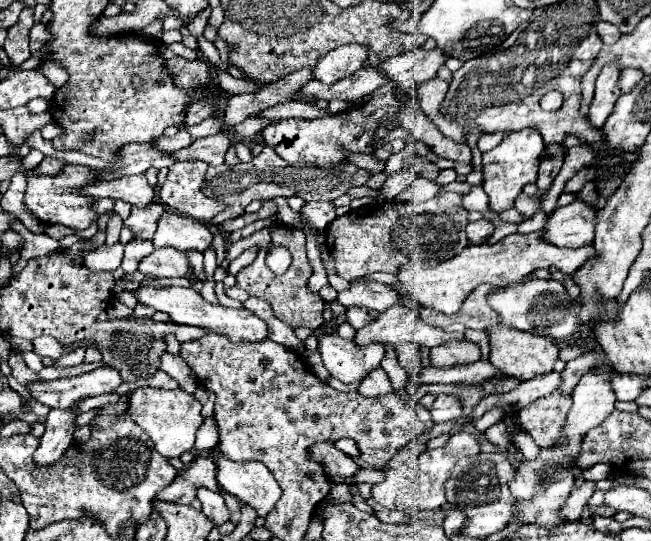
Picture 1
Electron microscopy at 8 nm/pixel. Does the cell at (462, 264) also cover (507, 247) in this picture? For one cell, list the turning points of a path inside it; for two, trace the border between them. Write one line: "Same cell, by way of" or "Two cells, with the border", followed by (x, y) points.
Same cell, by way of (500, 256)

